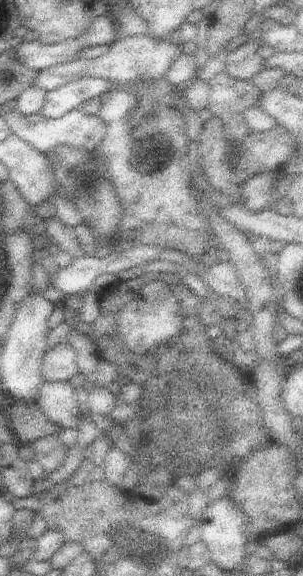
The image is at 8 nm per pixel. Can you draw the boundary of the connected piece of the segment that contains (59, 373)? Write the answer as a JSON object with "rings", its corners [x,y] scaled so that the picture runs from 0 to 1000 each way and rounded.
{"rings":[[[228,595],[168,597],[149,615],[139,648],[149,661],[241,663],[267,656],[257,616]]]}

